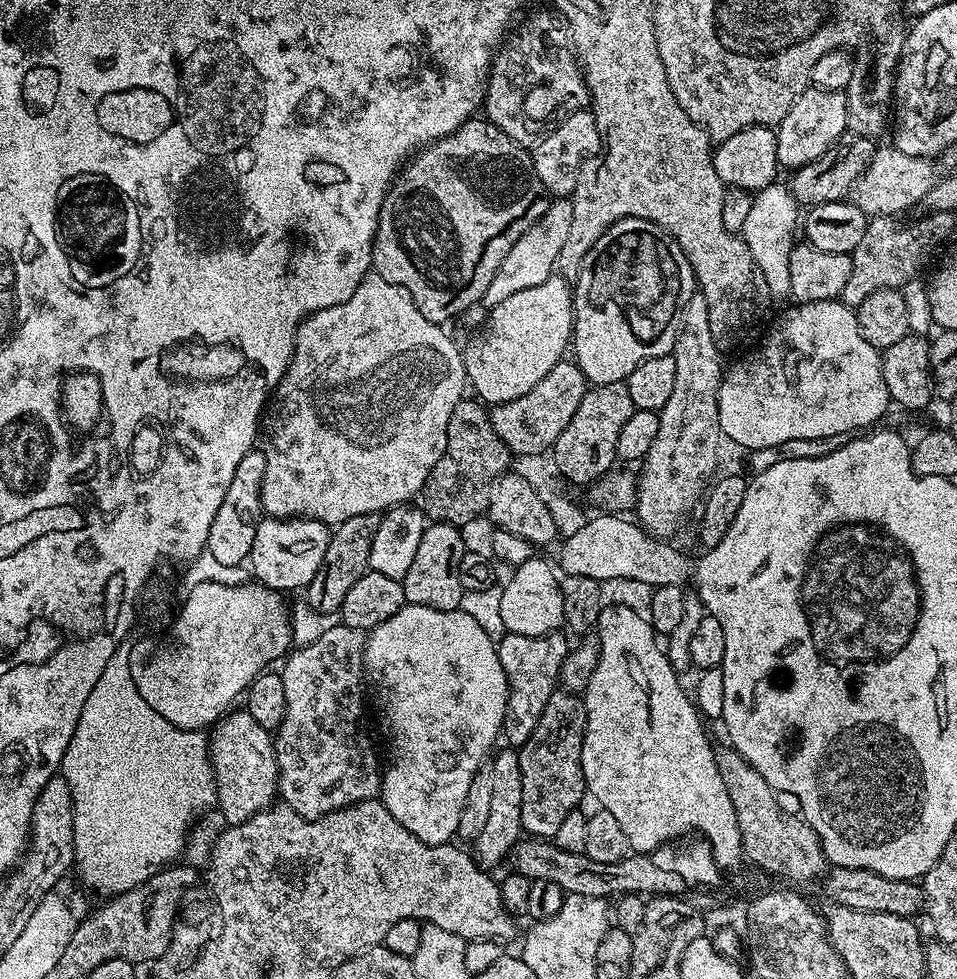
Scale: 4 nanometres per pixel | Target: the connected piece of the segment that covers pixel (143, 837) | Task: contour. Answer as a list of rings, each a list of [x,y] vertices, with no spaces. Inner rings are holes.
[[[117,646],[110,662],[106,662],[106,670],[98,677],[98,683],[94,690],[90,690],[90,698],[86,698],[86,706],[82,706],[82,714],[74,726],[74,734],[70,738],[70,746],[66,746],[66,754],[62,754],[59,775],[64,777],[66,786],[70,786],[72,795],[72,817],[74,818],[74,846],[72,854],[74,857],[74,872],[80,875],[80,880],[85,884],[85,889],[93,888],[96,892],[101,892],[101,897],[111,898],[120,896],[126,890],[134,890],[142,882],[146,882],[151,876],[164,871],[180,856],[180,851],[184,848],[184,839],[188,836],[188,827],[192,824],[192,819],[199,812],[210,809],[216,803],[216,781],[212,778],[212,760],[208,756],[208,736],[203,731],[191,732],[185,728],[174,726],[162,718],[142,698],[139,687],[128,686],[132,684],[130,678],[130,666],[128,665],[128,648]],[[94,708],[128,708],[128,720],[120,712],[92,712]]]

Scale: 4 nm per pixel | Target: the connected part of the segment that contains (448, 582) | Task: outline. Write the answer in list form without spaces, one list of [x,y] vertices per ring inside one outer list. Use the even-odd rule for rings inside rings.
[[[432,522],[425,527],[422,542],[418,542],[418,551],[414,554],[414,562],[410,562],[410,570],[406,570],[402,581],[407,603],[447,612],[459,609],[465,590],[462,582],[458,582],[458,566],[466,551],[464,536],[460,532],[463,531],[454,524]]]

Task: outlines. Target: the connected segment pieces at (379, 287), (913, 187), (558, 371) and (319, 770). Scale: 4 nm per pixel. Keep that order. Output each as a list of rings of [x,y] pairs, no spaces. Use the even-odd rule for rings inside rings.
[[[375,274],[365,276],[354,294],[346,298],[346,302],[338,302],[338,306],[323,308],[313,316],[304,318],[296,330],[292,361],[278,382],[276,391],[272,393],[262,417],[262,451],[266,458],[266,474],[262,478],[260,506],[265,517],[278,520],[307,518],[335,526],[358,514],[383,513],[398,504],[409,503],[413,499],[411,496],[423,489],[430,470],[434,470],[434,466],[444,456],[450,414],[454,414],[454,406],[458,406],[458,402],[466,396],[463,351],[458,344],[456,348],[455,342],[444,331],[441,325],[430,322],[430,318],[426,318],[426,314],[414,306],[410,294],[406,294],[402,286],[394,286],[394,282],[386,282]]]
[[[894,146],[877,147],[870,158],[870,166],[858,178],[850,193],[851,203],[857,204],[865,216],[899,217],[907,208],[916,208],[927,191],[934,188],[938,173],[931,159],[927,156],[914,156],[898,150]]]
[[[568,358],[560,360],[554,370],[550,370],[550,374],[546,374],[546,378],[542,378],[534,390],[530,390],[530,394],[522,394],[522,398],[497,404],[491,409],[494,434],[502,438],[513,457],[547,453],[558,434],[570,426],[570,418],[574,418],[574,410],[578,410],[578,402],[582,402],[589,387],[588,380],[576,363]]]
[[[336,622],[333,623],[330,630],[326,630],[322,634],[322,638],[309,640],[307,644],[299,645],[299,647],[283,661],[283,664],[285,664],[280,672],[280,677],[282,678],[282,686],[286,686],[286,714],[282,718],[280,727],[277,728],[274,733],[276,761],[278,762],[278,796],[283,803],[287,804],[290,810],[302,814],[302,818],[306,818],[307,820],[317,820],[331,812],[348,808],[351,804],[357,804],[363,800],[375,800],[380,796],[382,763],[380,764],[379,758],[376,757],[376,748],[372,745],[371,738],[368,737],[367,726],[364,725],[364,688],[366,692],[366,677],[364,674],[365,639],[365,633],[361,631],[361,629],[351,628],[343,622]]]

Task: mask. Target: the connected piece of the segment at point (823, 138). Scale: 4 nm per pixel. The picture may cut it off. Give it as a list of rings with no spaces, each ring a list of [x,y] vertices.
[[[810,86],[796,99],[786,118],[782,118],[782,122],[775,129],[781,169],[795,170],[822,158],[822,154],[826,154],[826,150],[834,146],[836,139],[849,131],[850,104],[848,108],[846,97],[844,92],[831,92]]]

